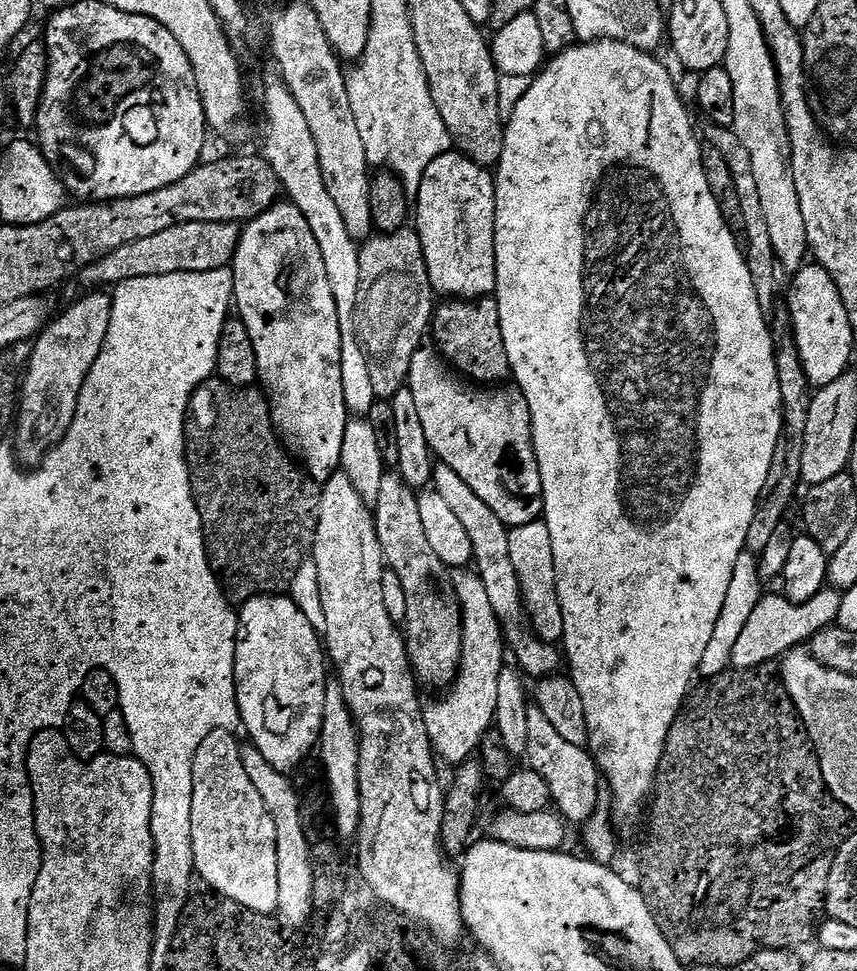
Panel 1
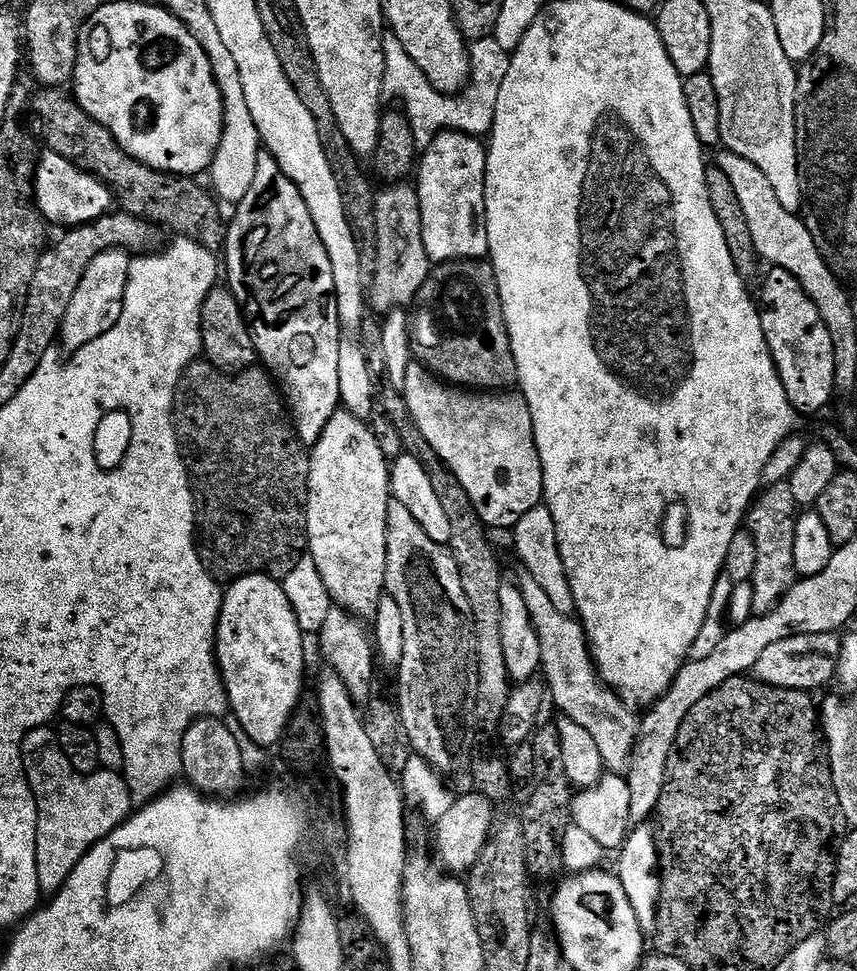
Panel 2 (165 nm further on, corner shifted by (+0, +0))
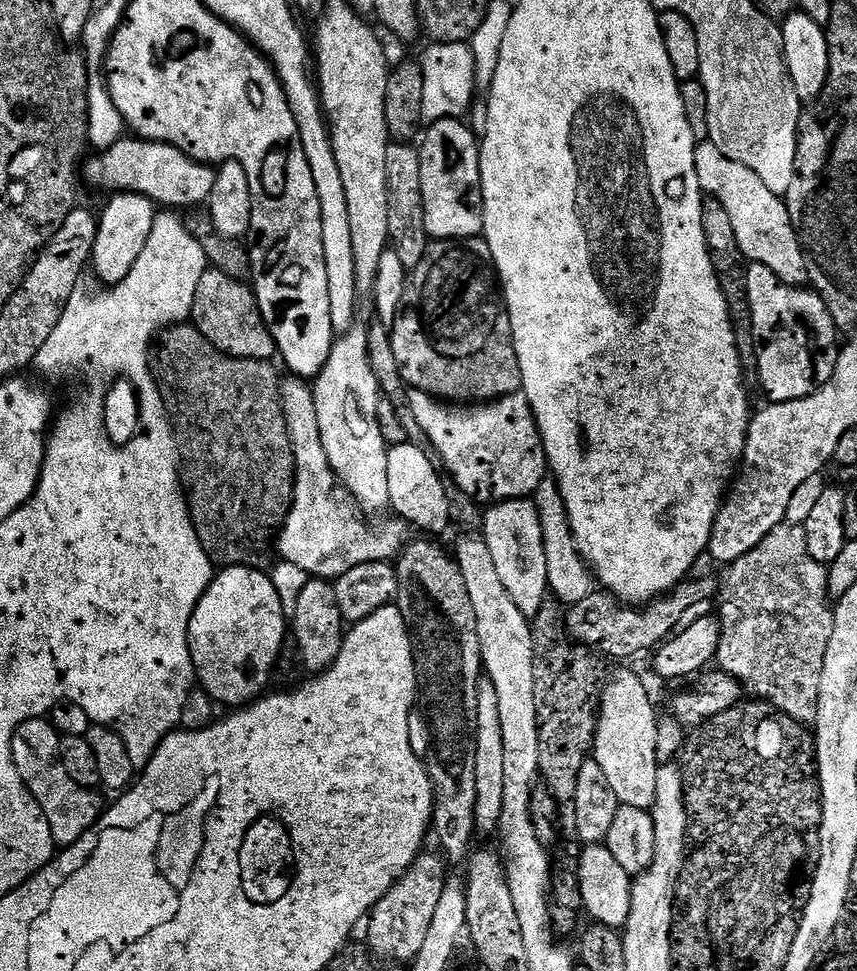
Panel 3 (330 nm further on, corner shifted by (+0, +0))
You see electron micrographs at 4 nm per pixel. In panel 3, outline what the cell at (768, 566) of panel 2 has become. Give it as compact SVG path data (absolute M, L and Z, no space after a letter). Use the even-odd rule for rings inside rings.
M787 522L774 526L750 554L727 565L725 572L724 580L719 581L718 597L721 640L715 663L719 671L733 676L756 695L753 697L773 704L798 723L815 725L826 646L830 646L830 634L834 634L834 608L828 594L828 568L810 558L804 526Z

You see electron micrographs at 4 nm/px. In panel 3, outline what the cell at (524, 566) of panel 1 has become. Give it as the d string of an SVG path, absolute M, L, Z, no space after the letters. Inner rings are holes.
M545 478L538 486L534 499L538 518L542 522L542 538L546 546L546 574L551 595L564 606L580 603L594 591L594 577L591 568L576 548L566 514L566 506L562 502L562 494L558 490L556 481Z

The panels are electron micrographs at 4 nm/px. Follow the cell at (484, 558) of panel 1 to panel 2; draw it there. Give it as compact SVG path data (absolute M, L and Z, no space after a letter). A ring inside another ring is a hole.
M524 574L521 577L518 591L534 626L534 634L538 634L538 642L542 648L540 672L547 685L551 703L556 703L560 716L578 722L578 726L582 726L590 734L590 738L594 738L598 754L602 754L602 762L609 773L627 773L640 730L637 713L601 680L579 619L558 614L554 602L550 602L550 598L543 593L542 586L538 586L532 576Z

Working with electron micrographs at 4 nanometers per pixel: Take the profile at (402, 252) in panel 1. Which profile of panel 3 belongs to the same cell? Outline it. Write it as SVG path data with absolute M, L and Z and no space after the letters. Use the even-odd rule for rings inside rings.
M408 142L389 143L386 150L386 194L390 198L390 248L397 252L402 266L408 270L414 269L428 253L430 243L422 202L422 162L419 147Z

